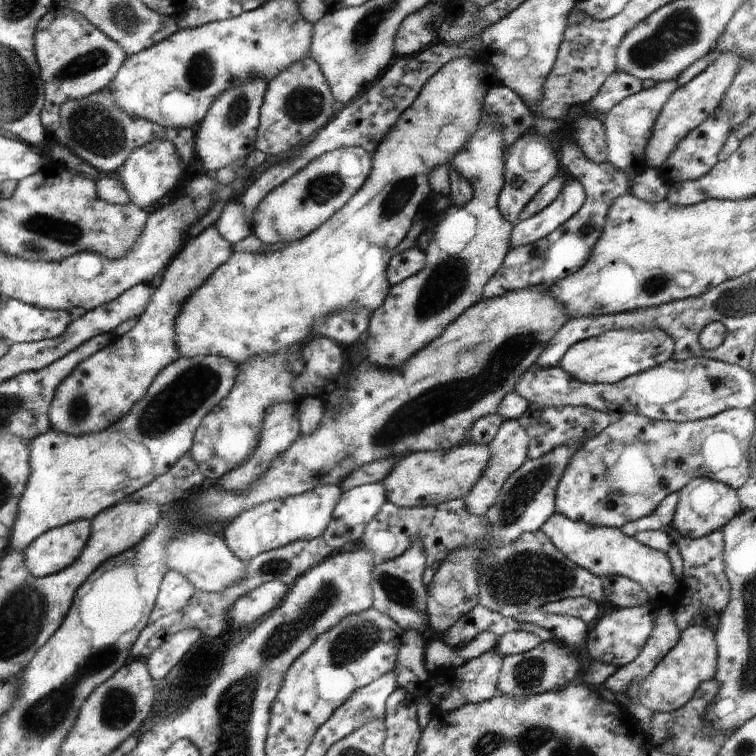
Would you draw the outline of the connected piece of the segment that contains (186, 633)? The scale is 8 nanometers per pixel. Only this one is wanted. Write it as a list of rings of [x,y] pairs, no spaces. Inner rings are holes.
[[[181,630],[164,641],[160,648],[156,648],[145,663],[151,671],[154,680],[162,680],[180,660],[192,648],[192,644],[203,636],[200,630]]]

